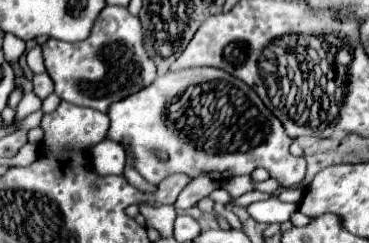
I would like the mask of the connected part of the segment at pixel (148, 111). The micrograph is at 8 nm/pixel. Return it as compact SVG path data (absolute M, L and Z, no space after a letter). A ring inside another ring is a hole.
M198 66L198 68L188 68L188 70L178 70L178 72L168 72L164 76L158 76L150 86L128 96L126 100L112 104L108 116L110 116L108 138L120 144L128 144L132 148L136 156L134 166L154 186L174 172L184 172L194 178L210 176L212 180L222 182L226 178L226 172L230 172L230 176L242 176L242 174L252 174L256 168L266 168L270 176L280 180L284 188L300 186L306 176L306 160L296 158L288 152L292 140L284 132L280 120L264 106L264 102L248 84L240 82L236 76L220 68ZM154 150L168 152L170 160L160 162Z

